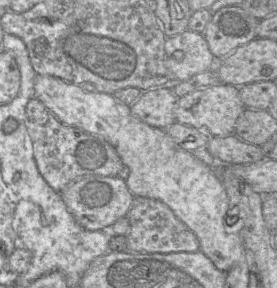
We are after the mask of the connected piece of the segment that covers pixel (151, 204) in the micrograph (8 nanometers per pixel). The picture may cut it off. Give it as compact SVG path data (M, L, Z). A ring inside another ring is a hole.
M135 197L125 215L130 223L127 251L134 253L195 252L200 244L195 234L182 223L164 203L145 197Z

